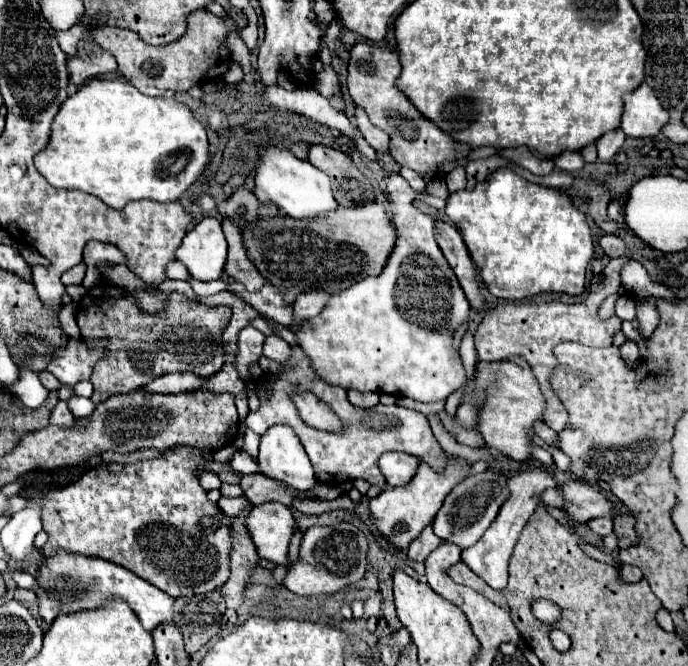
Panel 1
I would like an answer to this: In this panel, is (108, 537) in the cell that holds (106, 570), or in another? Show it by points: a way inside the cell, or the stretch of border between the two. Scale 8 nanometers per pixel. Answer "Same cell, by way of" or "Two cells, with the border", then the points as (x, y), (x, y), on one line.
Two cells, with the border (53, 555), (53, 552), (63, 549), (72, 553), (81, 553), (107, 559), (125, 567), (128, 571), (132, 571), (138, 577), (149, 581), (158, 589)

